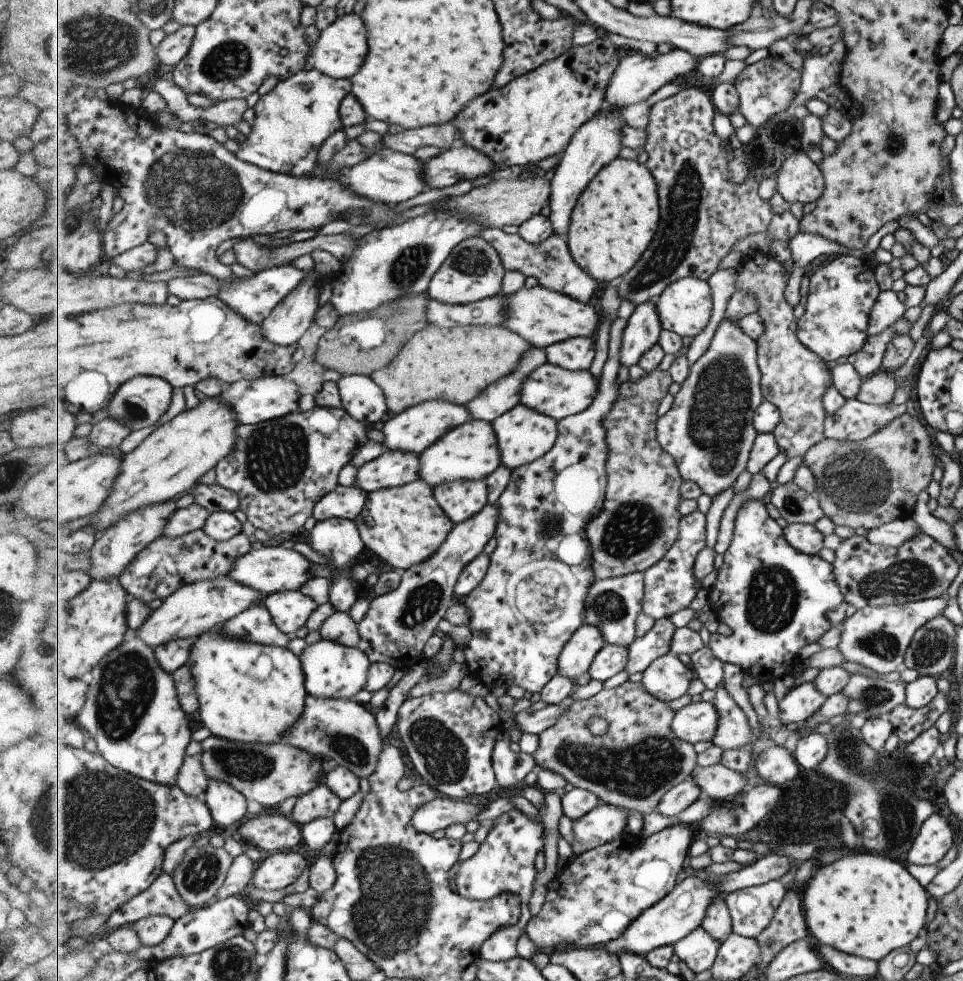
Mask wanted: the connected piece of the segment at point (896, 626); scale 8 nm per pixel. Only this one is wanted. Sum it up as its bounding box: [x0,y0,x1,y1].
[836,597,947,673]

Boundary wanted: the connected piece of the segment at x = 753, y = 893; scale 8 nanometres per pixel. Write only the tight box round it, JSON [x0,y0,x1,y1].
[725,879,788,939]

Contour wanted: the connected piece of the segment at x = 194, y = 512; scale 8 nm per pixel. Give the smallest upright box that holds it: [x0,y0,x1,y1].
[164,502,211,538]

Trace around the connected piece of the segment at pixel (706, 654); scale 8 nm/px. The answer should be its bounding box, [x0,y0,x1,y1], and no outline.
[691,645,725,690]

